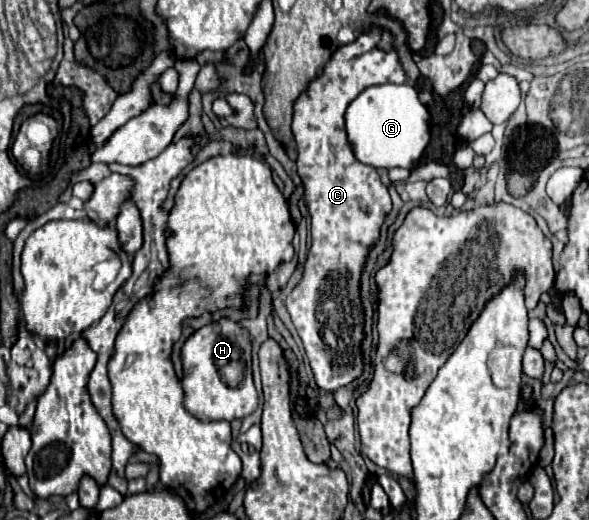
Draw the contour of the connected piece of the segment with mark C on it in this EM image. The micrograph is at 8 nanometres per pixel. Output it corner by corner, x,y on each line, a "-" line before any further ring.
370,30
352,44
340,46
322,76
310,82
310,88
294,106
292,132
298,144
296,166
304,184
304,202
310,212
312,244
302,280
286,298
286,308
304,344
316,386
328,394
358,380
364,372
360,278
368,252
380,238
382,222
392,210
388,188
382,184
376,168
358,162
344,124
348,104
362,90
376,84
406,82
396,52
380,52
376,48
380,36
380,30

